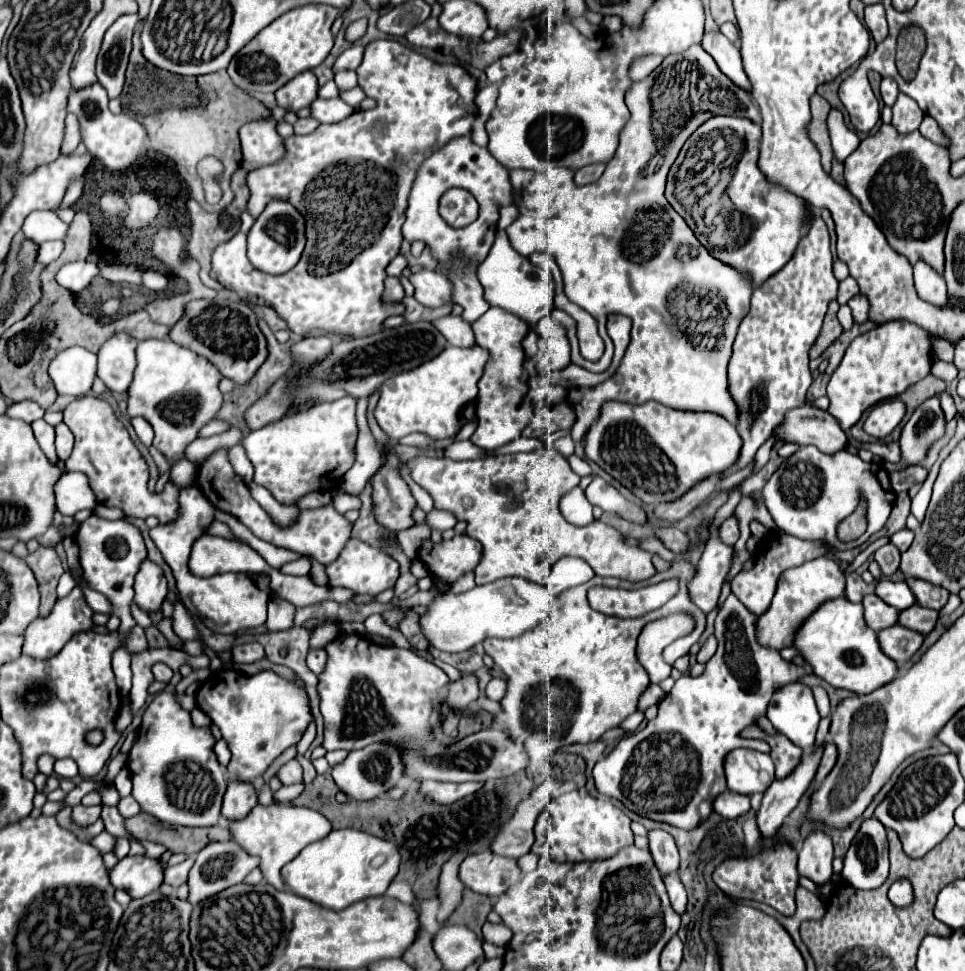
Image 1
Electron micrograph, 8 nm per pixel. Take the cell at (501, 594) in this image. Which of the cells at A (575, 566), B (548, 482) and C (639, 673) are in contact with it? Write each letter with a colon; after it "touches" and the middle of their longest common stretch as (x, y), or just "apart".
A: touches (549, 592)
B: touches (512, 576)
C: touches (526, 631)

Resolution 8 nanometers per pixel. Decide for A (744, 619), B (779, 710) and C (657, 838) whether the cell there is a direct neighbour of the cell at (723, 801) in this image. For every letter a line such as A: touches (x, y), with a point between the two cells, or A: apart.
A: touches (715, 799)
B: apart
C: apart

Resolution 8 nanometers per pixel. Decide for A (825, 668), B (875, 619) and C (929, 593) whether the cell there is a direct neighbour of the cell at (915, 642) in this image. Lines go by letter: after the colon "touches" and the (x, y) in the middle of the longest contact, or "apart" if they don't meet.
A: touches (885, 653)
B: touches (887, 627)
C: apart

